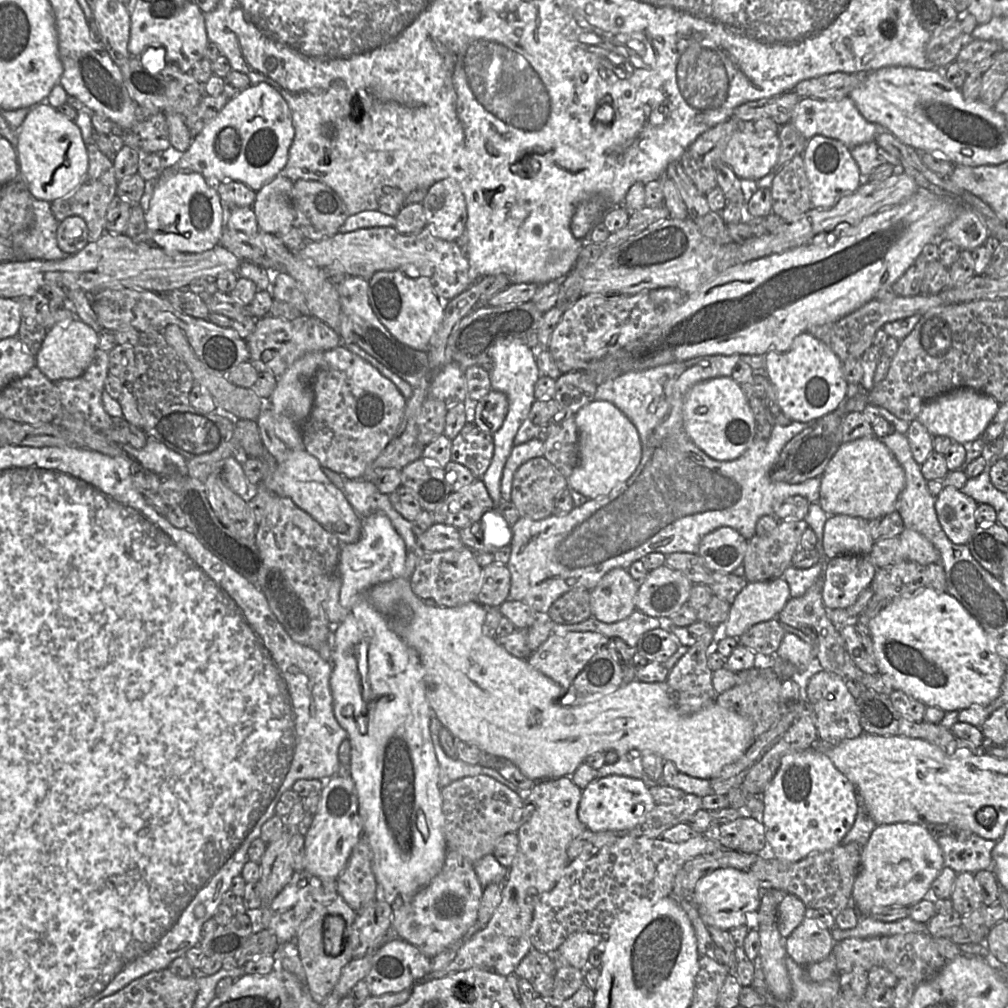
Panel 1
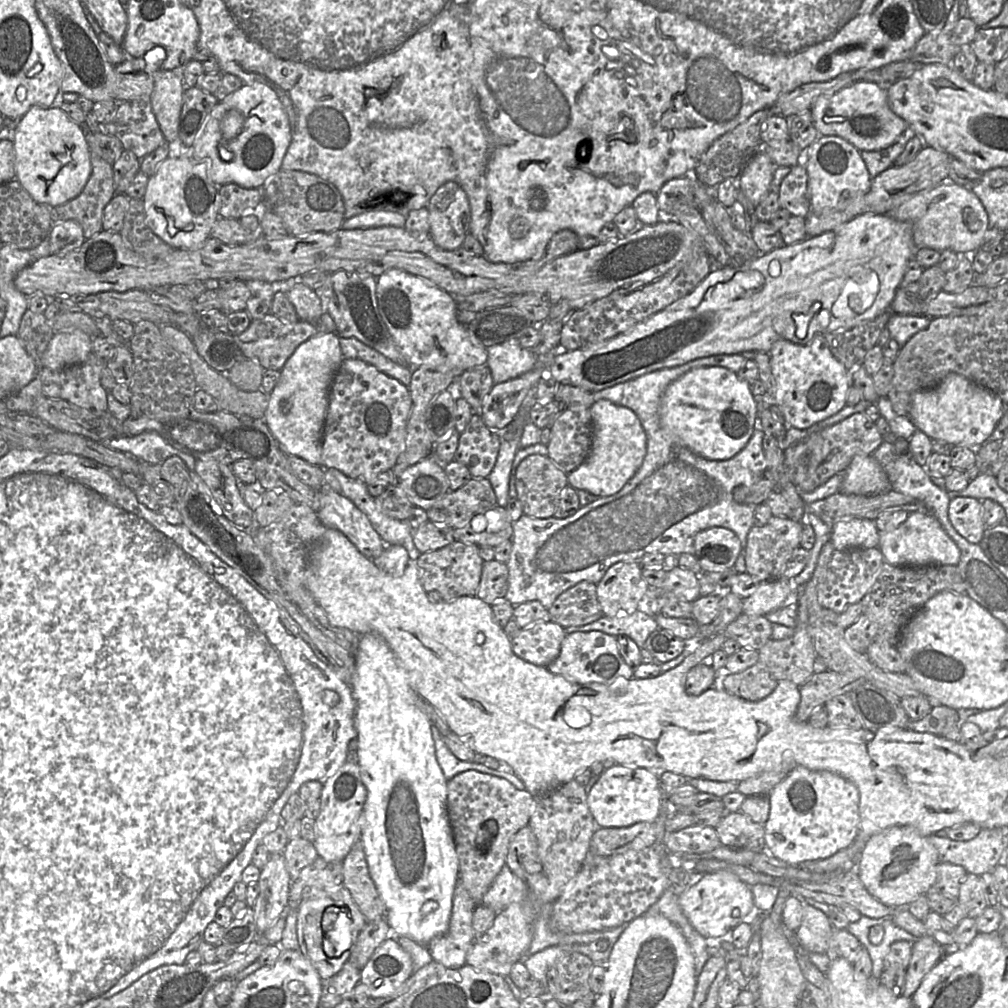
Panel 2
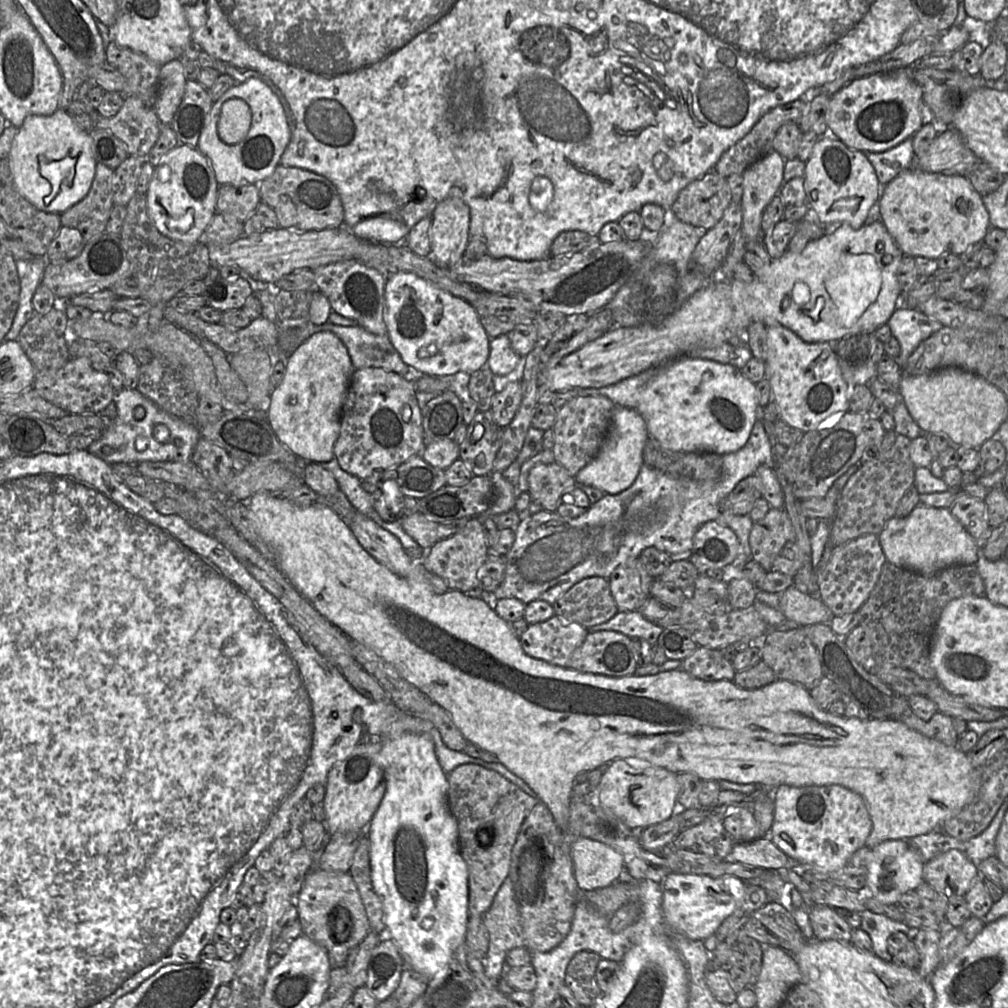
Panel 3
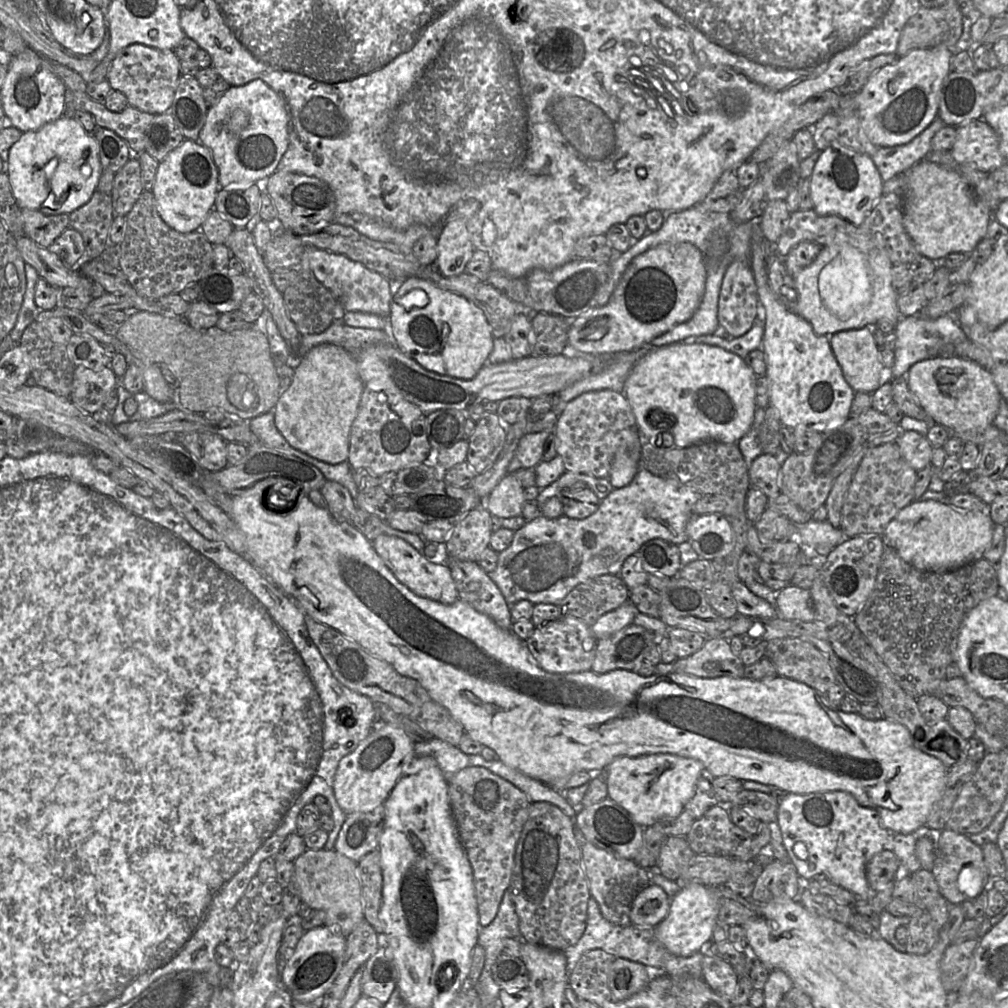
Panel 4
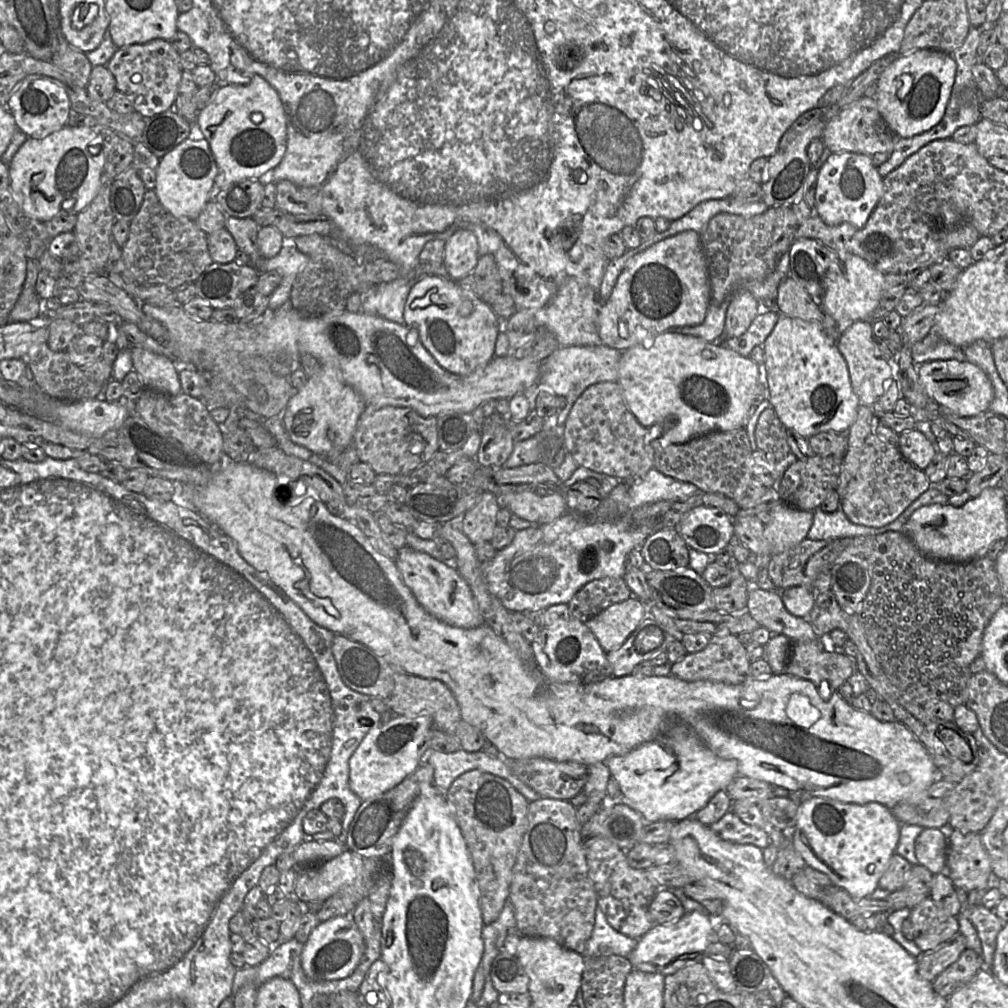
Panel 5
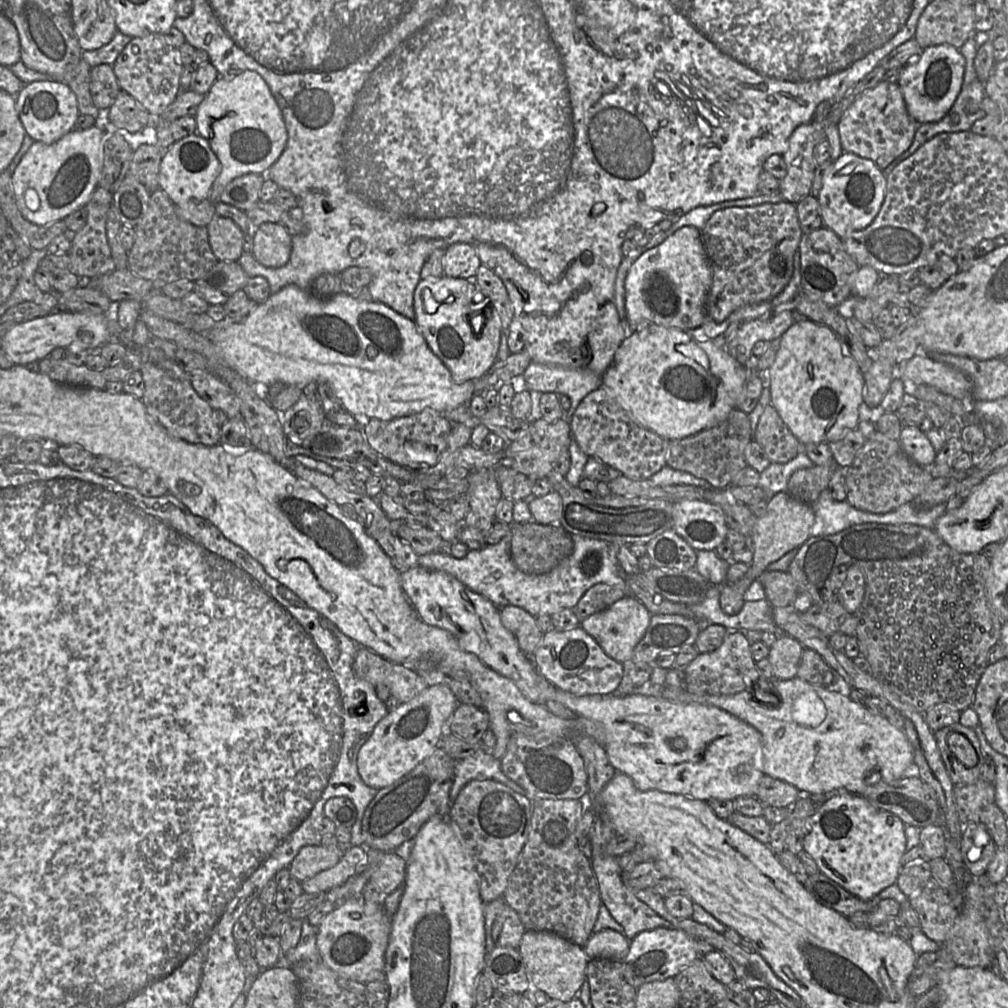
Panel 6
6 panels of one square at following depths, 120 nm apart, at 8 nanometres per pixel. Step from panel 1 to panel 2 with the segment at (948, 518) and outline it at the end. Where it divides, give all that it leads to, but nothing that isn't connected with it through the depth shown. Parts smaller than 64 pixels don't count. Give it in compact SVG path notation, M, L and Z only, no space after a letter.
M952 496L948 518L954 529L970 543L978 544L986 528L982 517L982 502L972 497Z

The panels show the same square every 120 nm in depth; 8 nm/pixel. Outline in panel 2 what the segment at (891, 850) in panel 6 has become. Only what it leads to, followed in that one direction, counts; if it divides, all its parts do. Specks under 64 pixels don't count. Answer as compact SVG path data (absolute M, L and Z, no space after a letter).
M796 766L773 788L769 799L766 851L787 864L829 858L848 848L858 835L860 794L854 783L839 774Z

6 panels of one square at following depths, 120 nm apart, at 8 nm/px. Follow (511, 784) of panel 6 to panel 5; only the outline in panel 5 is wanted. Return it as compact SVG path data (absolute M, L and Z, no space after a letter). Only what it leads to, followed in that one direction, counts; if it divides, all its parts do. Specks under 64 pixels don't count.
M460 748L451 753L429 750L424 763L428 763L433 767L433 785L438 790L443 791L445 796L452 782L458 776L469 770L480 770L506 779L529 802L541 798L537 792L512 773L506 759L489 756L482 749L468 752Z

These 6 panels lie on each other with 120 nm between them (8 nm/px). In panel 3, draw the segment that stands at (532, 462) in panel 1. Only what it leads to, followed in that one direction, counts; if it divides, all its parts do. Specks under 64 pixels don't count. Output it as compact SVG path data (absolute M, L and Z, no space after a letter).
M557 462L551 464L537 464L531 468L528 476L528 492L533 503L538 503L543 510L556 512L559 500L563 493L578 486L575 477L568 470Z

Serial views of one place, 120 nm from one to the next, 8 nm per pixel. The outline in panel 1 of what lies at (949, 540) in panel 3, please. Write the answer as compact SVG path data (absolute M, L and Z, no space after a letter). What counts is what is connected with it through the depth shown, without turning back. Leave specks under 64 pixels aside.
M904 528L898 535L898 556L903 560L926 565L939 563L940 554L934 545L919 532Z

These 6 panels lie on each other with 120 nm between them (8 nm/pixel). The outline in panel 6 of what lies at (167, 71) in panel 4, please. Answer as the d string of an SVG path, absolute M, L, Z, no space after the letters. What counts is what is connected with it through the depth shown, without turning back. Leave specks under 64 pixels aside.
M154 33L132 38L112 67L120 89L136 99L152 117L159 117L181 92L180 78L184 66L179 61L178 48L172 46L163 34Z

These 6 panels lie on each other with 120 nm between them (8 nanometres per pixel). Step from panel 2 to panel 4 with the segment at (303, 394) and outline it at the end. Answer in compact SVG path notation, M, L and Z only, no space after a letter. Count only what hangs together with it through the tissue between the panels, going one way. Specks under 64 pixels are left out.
M319 344L302 356L295 368L293 382L281 393L273 409L275 425L293 448L329 464L345 462L349 455L351 428L357 416L364 386L353 355L336 344Z

